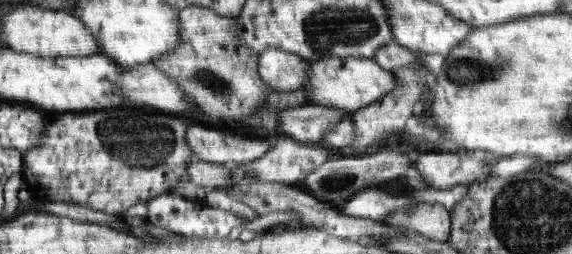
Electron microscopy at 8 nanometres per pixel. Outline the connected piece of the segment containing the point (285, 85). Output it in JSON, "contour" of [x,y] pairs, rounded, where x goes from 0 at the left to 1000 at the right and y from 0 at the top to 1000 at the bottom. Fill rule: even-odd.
{"contour":[[[469,189],[453,217],[455,307],[476,358],[503,366],[531,339],[538,240],[514,209]]]}

